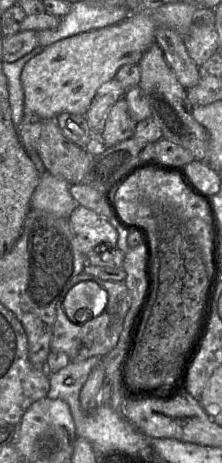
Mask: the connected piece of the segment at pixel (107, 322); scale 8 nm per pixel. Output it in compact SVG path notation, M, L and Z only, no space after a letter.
M81 273L74 278L68 285L68 290L83 281L95 282L105 289L108 293L108 303L105 310L98 317L83 324L76 324L69 320L64 311L64 297L59 300L50 348L54 352L66 353L70 358L70 362L84 361L93 356L104 357L110 353L118 343L126 315L132 303L130 292L124 281L105 281L86 273Z

